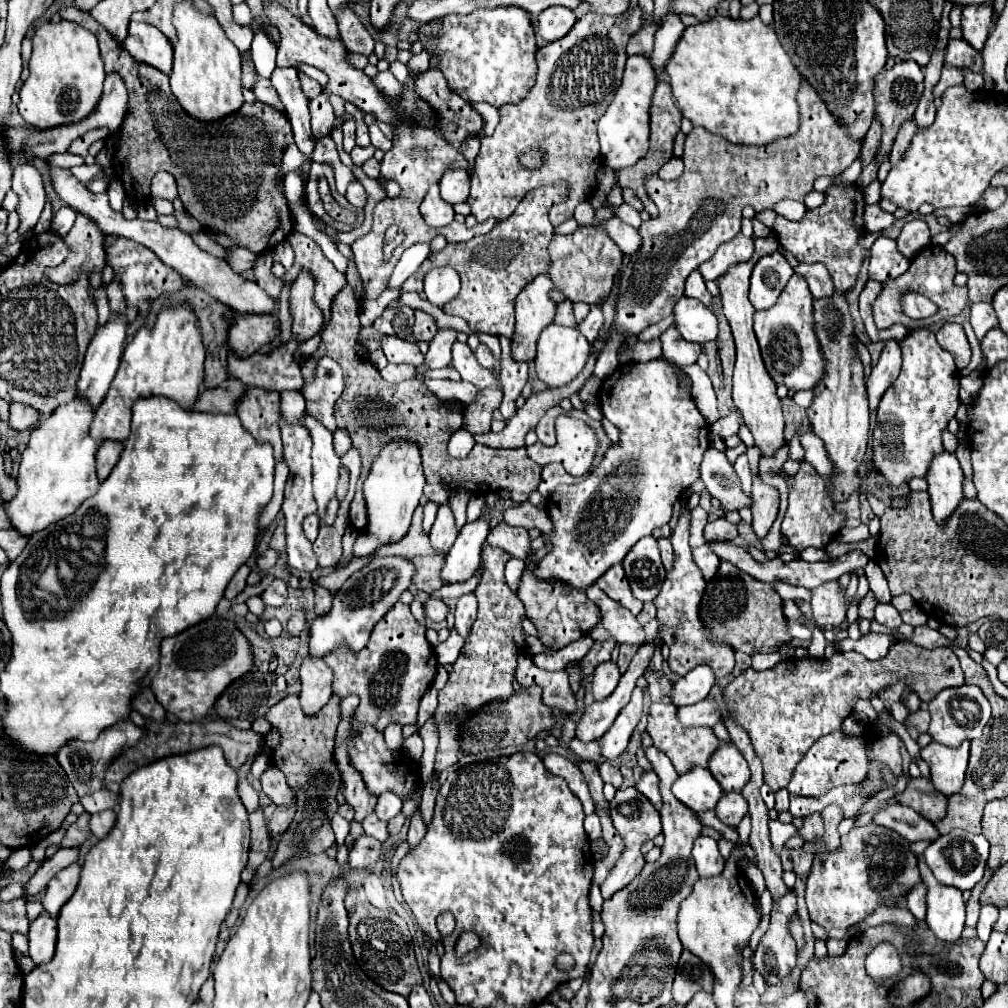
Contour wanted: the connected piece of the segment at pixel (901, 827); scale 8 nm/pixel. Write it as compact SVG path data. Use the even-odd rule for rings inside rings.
M887 805L873 817L871 823L893 829L907 841L921 841L921 839L933 841L939 837L931 821L923 819L917 811L905 805Z

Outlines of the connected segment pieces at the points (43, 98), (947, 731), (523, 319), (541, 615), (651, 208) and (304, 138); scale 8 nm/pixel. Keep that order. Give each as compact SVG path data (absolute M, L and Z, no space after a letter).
M59 21L37 27L31 41L33 55L29 59L29 79L19 91L21 101L17 105L25 123L37 129L49 129L85 119L103 93L105 71L97 37L71 21Z
M961 685L961 687L949 687L935 695L935 699L929 703L931 713L931 725L929 735L947 747L959 747L963 739L975 739L981 735L983 727L987 725L991 717L991 707L987 697L977 685Z
M539 275L519 293L515 301L517 333L511 339L511 347L517 361L535 359L539 331L543 331L547 323L553 323L557 303L549 297L551 289L553 281L547 275Z
M523 569L523 575L519 579L519 589L517 589L519 599L525 603L525 611L527 617L533 621L533 625L539 631L539 639L553 647L553 649L561 649L567 643L587 635L587 631L591 627L595 627L597 619L599 619L599 609L595 607L595 603L591 603L583 591L573 589L561 581L553 581L553 579L539 579L535 575L535 571L531 569Z
M659 81L657 87L655 87L655 93L653 93L653 103L651 103L651 135L649 135L649 151L647 151L647 155L645 155L643 159L639 159L635 165L617 171L617 181L621 183L621 187L631 187L631 189L639 195L639 199L641 199L643 205L645 205L645 211L647 211L651 217L657 215L657 207L655 207L655 203L651 201L651 197L649 197L649 193L647 193L647 189L645 189L645 181L647 181L649 177L657 175L657 171L659 171L659 169L661 169L661 167L673 157L673 139L675 139L675 135L679 133L681 119L683 119L683 115L681 115L679 105L677 105L675 99L673 99L671 85Z
M275 67L275 71L271 73L271 83L277 89L281 103L285 105L287 117L293 127L295 145L299 147L301 153L311 155L315 147L315 139L311 133L311 125L309 125L309 101L305 99L301 91L297 69L295 67Z

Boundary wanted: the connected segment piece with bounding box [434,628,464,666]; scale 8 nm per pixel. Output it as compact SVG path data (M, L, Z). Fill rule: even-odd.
M452 628L447 640L434 649L438 664L441 666L452 665L458 658L463 645L464 639L455 631L455 628Z

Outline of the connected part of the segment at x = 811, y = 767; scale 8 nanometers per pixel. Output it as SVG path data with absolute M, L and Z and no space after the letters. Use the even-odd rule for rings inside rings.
M837 729L829 735L825 735L797 763L797 767L791 775L791 781L787 785L787 791L791 795L819 797L819 795L827 793L831 787L863 783L867 779L867 771L869 771L869 745L871 745L871 739L873 737L867 737L867 735L845 735L843 729Z

